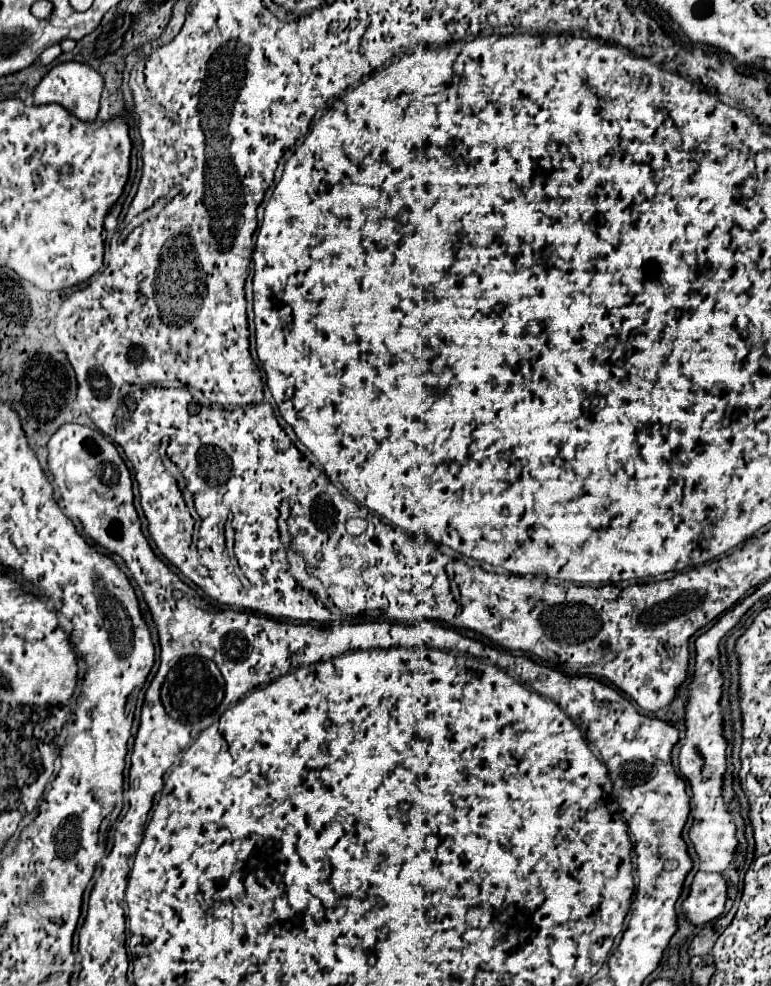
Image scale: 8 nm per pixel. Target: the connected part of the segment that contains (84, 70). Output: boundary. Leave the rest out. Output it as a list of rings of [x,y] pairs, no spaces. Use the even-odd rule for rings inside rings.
[[[69,60],[69,62],[61,62],[53,66],[47,72],[47,76],[43,76],[41,84],[37,84],[37,88],[33,90],[33,98],[35,98],[35,104],[53,104],[55,102],[63,106],[65,110],[69,110],[75,118],[83,122],[93,122],[99,112],[101,90],[103,90],[103,78],[99,76],[99,72],[95,72],[89,64]]]

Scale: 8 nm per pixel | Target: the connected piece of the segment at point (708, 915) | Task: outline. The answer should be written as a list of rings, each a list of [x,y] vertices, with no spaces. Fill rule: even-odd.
[[[697,872],[689,896],[681,904],[687,922],[699,928],[705,922],[717,918],[723,912],[725,898],[727,898],[727,886],[721,874]]]

